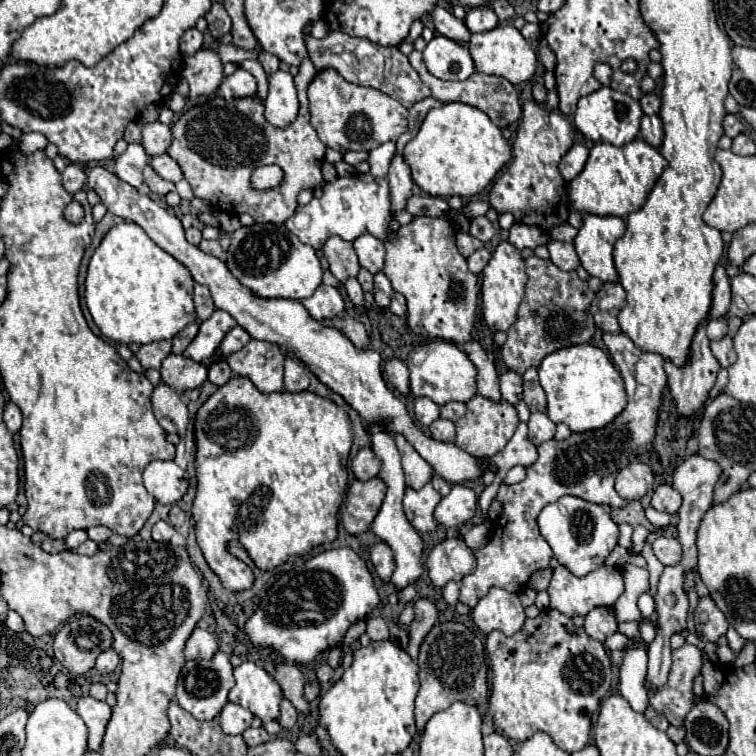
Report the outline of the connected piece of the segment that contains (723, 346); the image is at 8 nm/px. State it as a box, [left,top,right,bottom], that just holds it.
[712,336,736,368]

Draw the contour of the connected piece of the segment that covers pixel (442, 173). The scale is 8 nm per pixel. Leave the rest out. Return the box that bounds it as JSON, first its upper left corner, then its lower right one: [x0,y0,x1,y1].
[402,102,512,198]

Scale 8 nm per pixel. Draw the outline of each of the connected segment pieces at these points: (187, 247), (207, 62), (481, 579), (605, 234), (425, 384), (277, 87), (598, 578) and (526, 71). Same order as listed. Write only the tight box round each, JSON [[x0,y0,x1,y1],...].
[[88,166,482,484],[182,48,224,98],[460,334,666,608],[574,216,624,282],[406,340,476,406],[264,72,298,128],[548,566,624,616],[468,24,538,84]]

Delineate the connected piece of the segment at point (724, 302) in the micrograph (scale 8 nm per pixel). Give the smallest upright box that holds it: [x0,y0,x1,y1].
[708,266,730,320]

